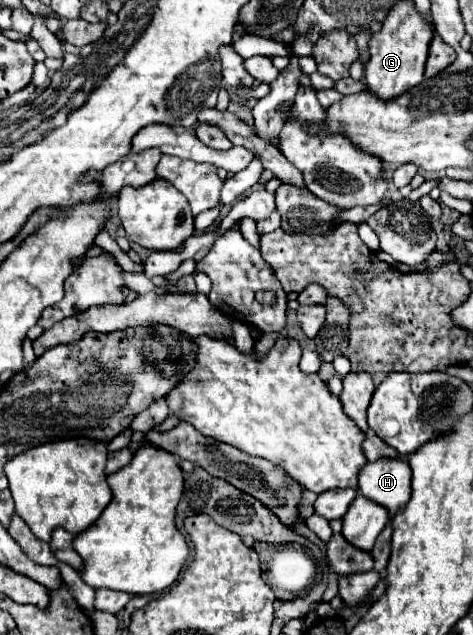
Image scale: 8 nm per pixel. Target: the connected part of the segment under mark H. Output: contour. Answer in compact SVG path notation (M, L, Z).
M380 458L378 462L366 462L358 474L360 492L368 500L386 506L392 516L396 510L406 506L406 500L410 500L410 476L412 472L404 458Z

